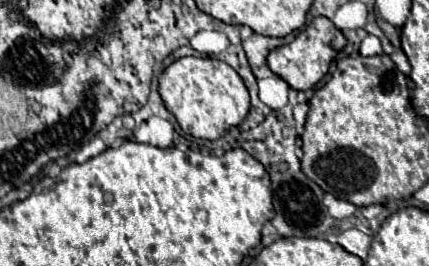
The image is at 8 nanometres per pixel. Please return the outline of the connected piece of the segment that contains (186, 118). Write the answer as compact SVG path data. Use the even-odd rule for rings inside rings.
M186 56L176 60L162 72L158 90L180 128L194 138L218 140L232 126L242 124L250 112L250 94L242 78L232 66L216 58Z

